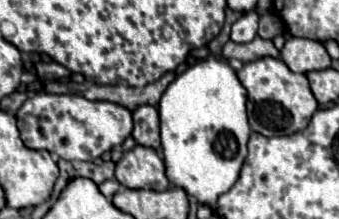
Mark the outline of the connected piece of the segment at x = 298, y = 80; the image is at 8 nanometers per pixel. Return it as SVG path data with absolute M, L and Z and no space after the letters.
M259 58L255 62L247 62L237 72L237 76L247 88L249 124L255 132L263 136L295 134L309 124L311 116L319 108L315 96L311 94L307 76L291 72L289 66L279 58Z

